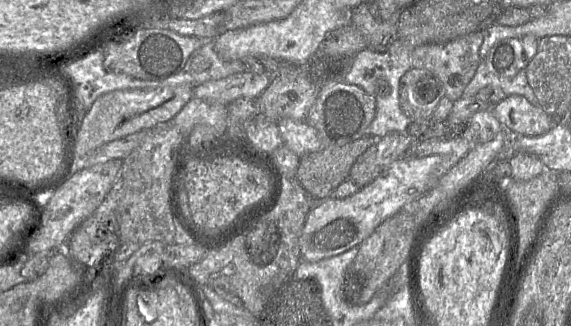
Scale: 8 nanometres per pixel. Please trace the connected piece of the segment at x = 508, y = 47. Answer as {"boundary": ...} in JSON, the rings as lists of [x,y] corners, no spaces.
{"boundary":[[[534,36],[510,38],[496,43],[484,58],[494,75],[511,78],[526,68],[536,55],[539,39]]]}

